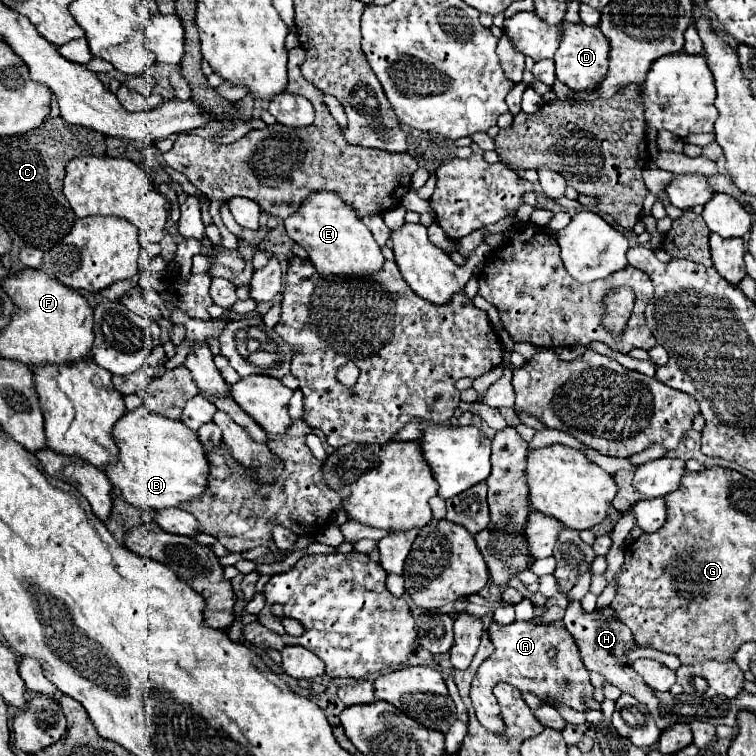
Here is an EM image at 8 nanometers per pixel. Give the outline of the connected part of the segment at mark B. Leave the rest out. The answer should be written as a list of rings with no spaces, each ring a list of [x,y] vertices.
[[[140,405],[116,423],[114,441],[120,449],[120,459],[116,465],[106,469],[106,475],[130,505],[162,511],[182,507],[204,493],[210,475],[210,461],[198,441],[198,435],[190,427],[184,427],[182,421],[150,413]]]

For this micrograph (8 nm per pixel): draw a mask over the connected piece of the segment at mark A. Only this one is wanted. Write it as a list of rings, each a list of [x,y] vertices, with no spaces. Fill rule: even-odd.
[[[492,621],[488,633],[494,643],[494,653],[482,663],[470,687],[470,699],[476,709],[476,717],[488,731],[492,733],[506,731],[506,723],[504,719],[498,717],[498,703],[492,693],[496,683],[510,683],[522,693],[536,695],[546,705],[554,705],[554,707],[568,705],[576,711],[590,711],[586,707],[586,699],[594,699],[590,673],[584,667],[580,659],[580,651],[562,621],[554,621],[554,623],[514,621],[508,625],[500,625]],[[550,649],[556,649],[556,657],[548,655]]]

